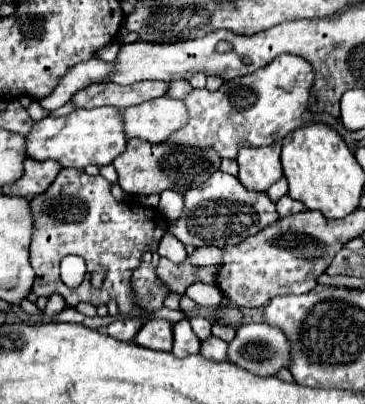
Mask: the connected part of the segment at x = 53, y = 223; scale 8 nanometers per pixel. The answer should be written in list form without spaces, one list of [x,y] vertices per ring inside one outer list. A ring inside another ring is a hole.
[[[75,168],[61,170],[57,174],[57,178],[53,180],[53,184],[49,186],[49,190],[31,198],[29,204],[31,204],[31,216],[33,216],[33,236],[31,236],[31,250],[29,252],[31,252],[31,266],[33,266],[35,276],[37,276],[31,292],[37,298],[41,298],[41,296],[47,298],[53,292],[57,292],[65,298],[67,306],[71,306],[71,308],[75,308],[79,302],[89,302],[93,306],[99,306],[99,304],[109,304],[111,300],[115,300],[121,316],[131,316],[133,312],[145,312],[145,308],[141,308],[135,302],[135,292],[131,288],[131,274],[141,264],[141,256],[147,250],[155,250],[161,236],[165,234],[165,220],[161,220],[161,216],[157,214],[155,208],[147,208],[147,206],[133,204],[133,202],[117,202],[111,196],[111,184],[101,174],[99,176],[87,176],[83,170],[75,170]],[[67,254],[79,254],[87,262],[85,280],[77,288],[65,286],[59,278],[59,262]],[[97,264],[107,268],[105,282],[99,290],[95,290],[89,284],[91,272],[97,268]]]

